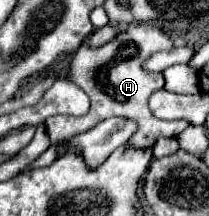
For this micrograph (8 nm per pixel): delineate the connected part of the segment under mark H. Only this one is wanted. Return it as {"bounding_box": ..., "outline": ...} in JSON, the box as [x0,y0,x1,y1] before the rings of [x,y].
{"bounding_box":[46,24,188,148],"outline":[[[130,24],[124,28],[114,40],[108,44],[92,50],[88,44],[82,44],[72,60],[68,78],[74,80],[88,96],[90,96],[90,110],[84,116],[54,116],[46,122],[46,132],[52,140],[52,144],[66,142],[74,134],[90,130],[98,122],[110,118],[110,116],[126,116],[138,122],[138,131],[125,144],[127,147],[150,148],[156,142],[156,138],[166,136],[174,138],[178,136],[188,122],[186,120],[158,120],[148,108],[148,98],[152,92],[164,88],[164,76],[160,72],[148,72],[142,68],[142,64],[160,50],[172,50],[172,40],[156,26],[152,24]]]}

